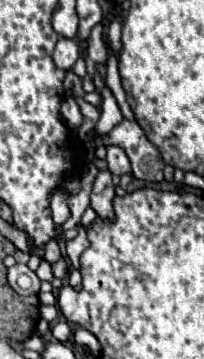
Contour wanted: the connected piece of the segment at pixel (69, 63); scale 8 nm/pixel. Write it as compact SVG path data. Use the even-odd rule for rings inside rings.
M59 37L55 51L53 51L53 61L59 69L71 69L75 65L75 61L79 59L79 45L75 39L63 39Z

